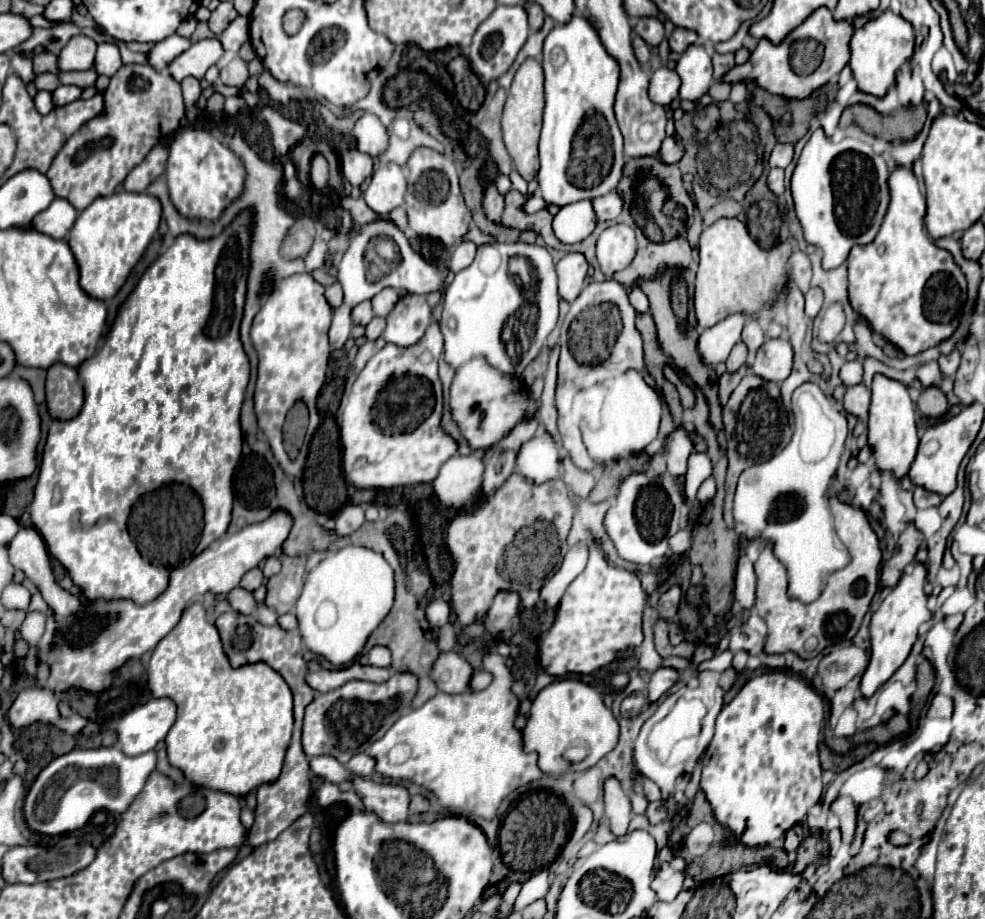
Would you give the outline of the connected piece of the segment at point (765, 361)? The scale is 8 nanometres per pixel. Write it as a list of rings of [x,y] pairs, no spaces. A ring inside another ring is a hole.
[[[770,339],[760,347],[752,369],[762,379],[784,381],[790,377],[792,365],[794,365],[794,351],[790,341]]]

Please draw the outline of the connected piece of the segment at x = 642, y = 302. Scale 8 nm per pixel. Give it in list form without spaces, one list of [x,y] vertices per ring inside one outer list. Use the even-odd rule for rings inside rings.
[[[634,287],[634,289],[630,291],[630,303],[632,303],[632,307],[634,307],[638,313],[648,313],[648,311],[650,311],[650,307],[648,307],[648,297],[640,291],[640,287]]]

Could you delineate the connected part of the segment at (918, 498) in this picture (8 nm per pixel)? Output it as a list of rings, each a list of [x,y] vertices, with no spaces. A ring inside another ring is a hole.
[[[914,487],[914,503],[916,503],[918,509],[924,509],[924,507],[936,507],[940,501],[942,501],[940,495],[930,493],[930,491],[926,491],[924,487]]]

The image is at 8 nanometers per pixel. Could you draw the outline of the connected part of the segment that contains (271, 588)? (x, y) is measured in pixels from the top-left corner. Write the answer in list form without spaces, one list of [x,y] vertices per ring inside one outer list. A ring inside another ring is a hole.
[[[282,555],[282,571],[268,579],[266,605],[278,615],[286,615],[296,605],[300,591],[304,587],[306,561],[302,557]]]

